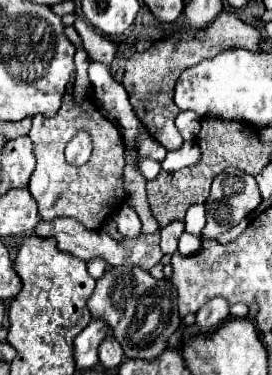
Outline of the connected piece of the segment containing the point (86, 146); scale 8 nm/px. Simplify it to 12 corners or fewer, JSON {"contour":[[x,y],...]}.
{"contour":[[77,133],[65,147],[71,165],[85,165],[93,143],[89,133]]}

